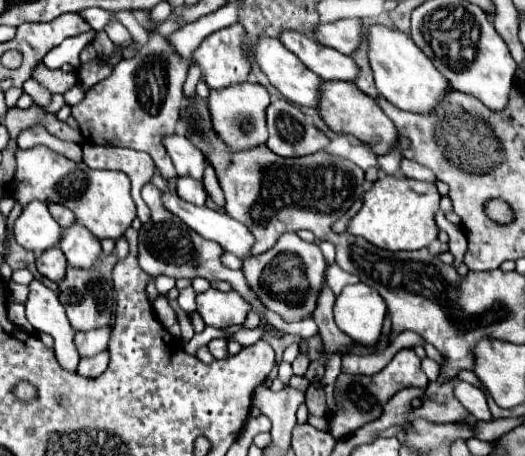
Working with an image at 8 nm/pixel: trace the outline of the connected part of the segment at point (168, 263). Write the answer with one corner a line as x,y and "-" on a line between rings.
152,183
144,185
142,189
142,199
146,201
146,205
152,211
152,217
148,223
142,225
140,229
140,255
138,255
138,263
140,267
150,275
150,277
172,277
172,279
194,279
194,277
206,277
208,281
214,279
226,279
232,283
232,287
242,295
242,297
252,306
261,312
260,325
266,324
263,313
266,307
261,303
255,293
251,290
250,285
244,281
244,273
242,269
228,269
220,263
220,255
224,253
222,247
218,247
214,241
206,241
200,235
194,235
194,231
190,231
190,227
186,227
186,223
182,223
182,219
178,219
176,215
172,215
170,211
166,211
164,203
162,203
162,191
158,187
154,187

